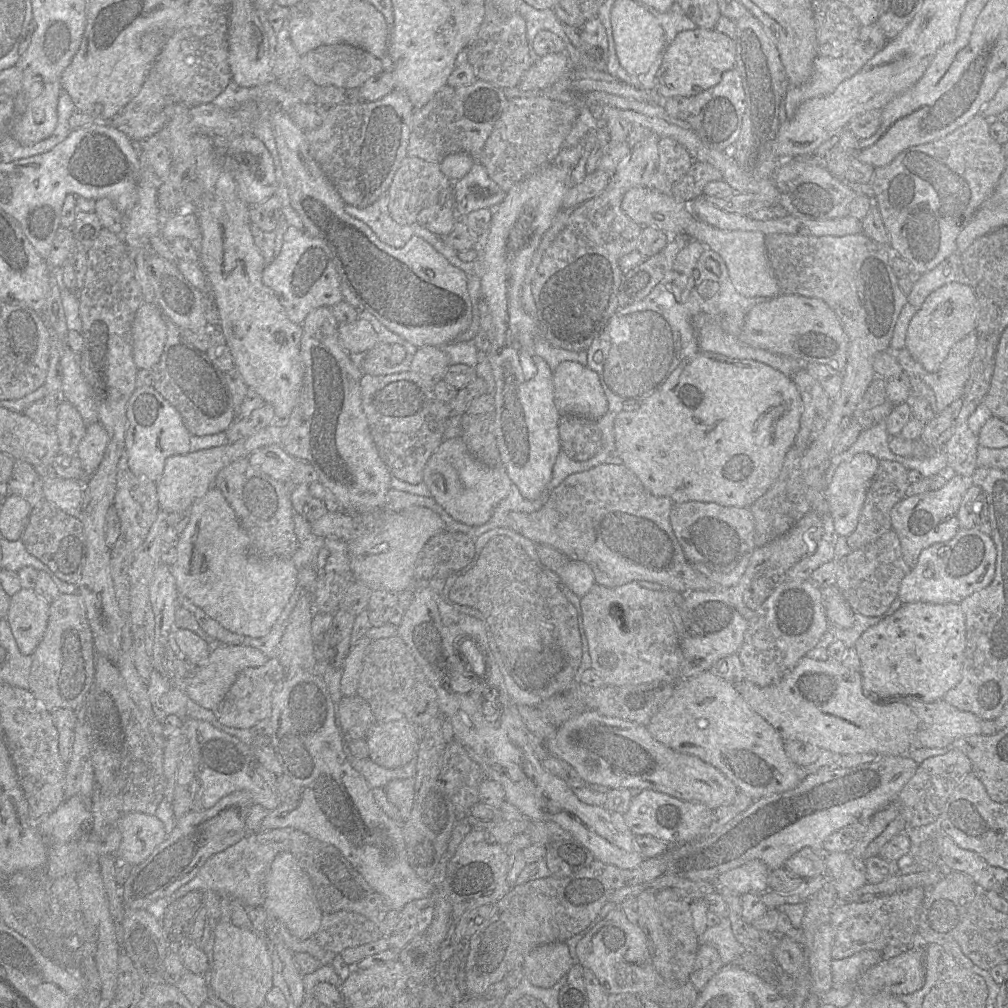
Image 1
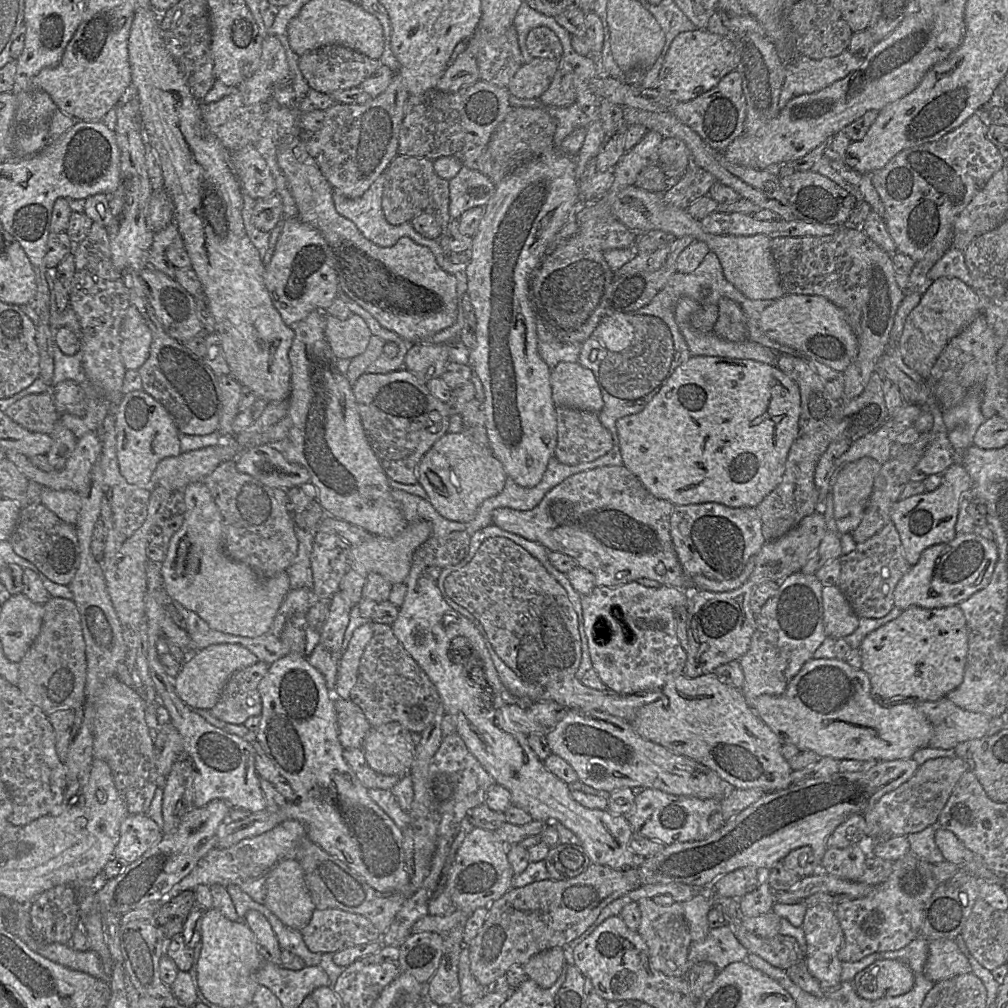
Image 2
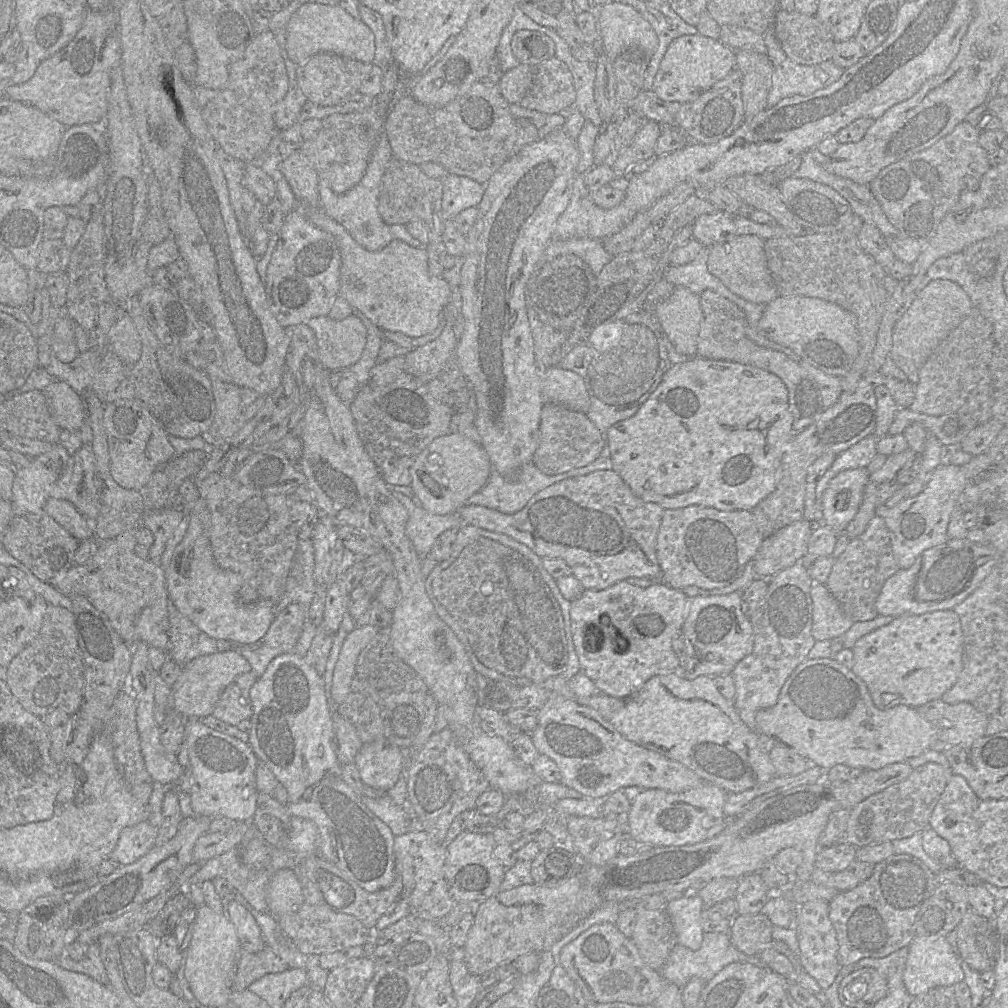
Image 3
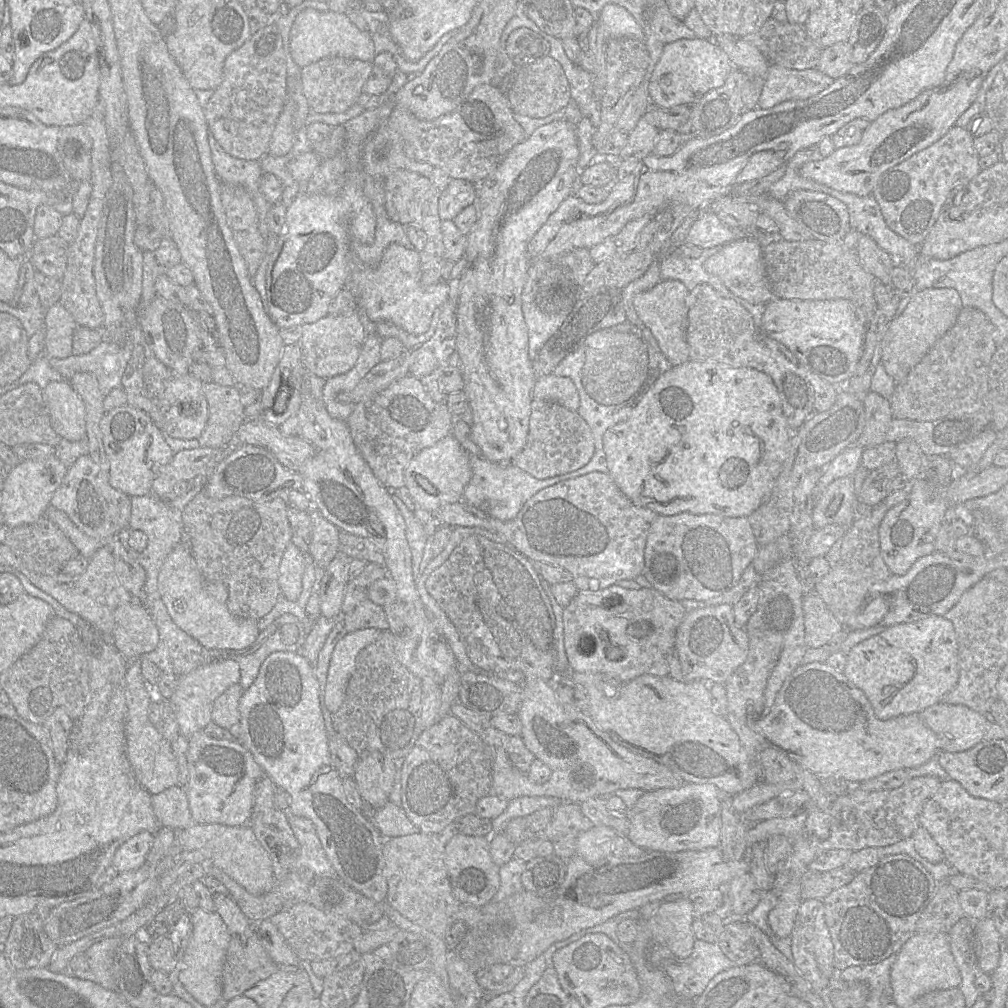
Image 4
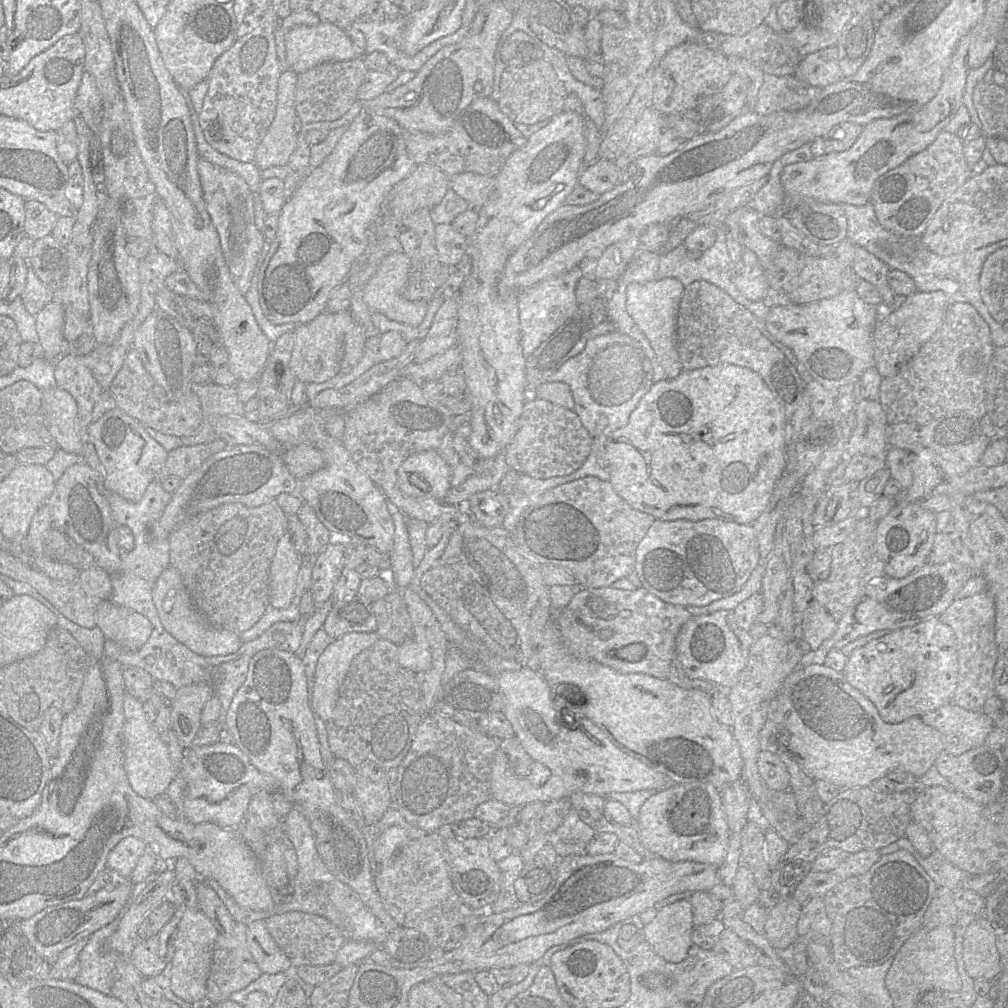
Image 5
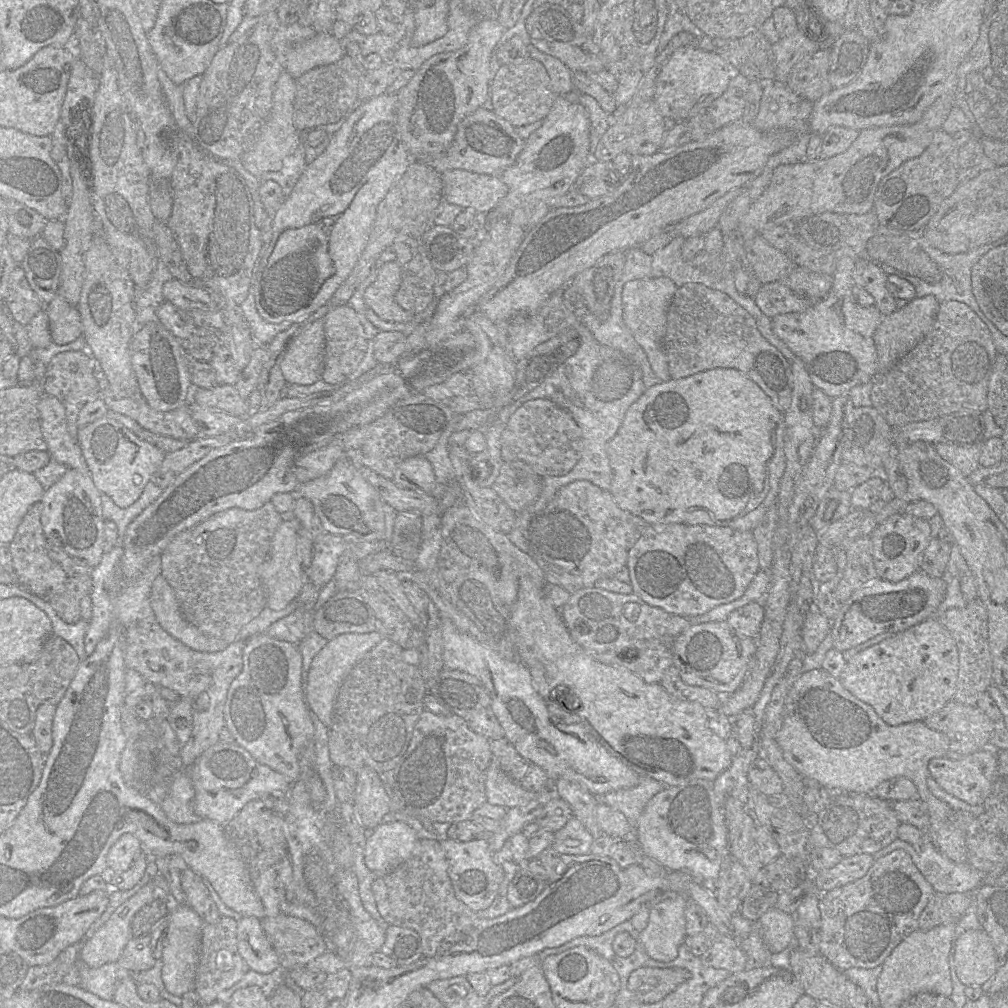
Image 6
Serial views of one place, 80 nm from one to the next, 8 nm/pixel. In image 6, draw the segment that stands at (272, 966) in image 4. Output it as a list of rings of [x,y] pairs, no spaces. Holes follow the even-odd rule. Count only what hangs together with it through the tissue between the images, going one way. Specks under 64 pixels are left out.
[[[222,916],[215,924],[205,923],[193,990],[209,1005],[218,1000],[222,991],[240,981],[249,970],[238,950],[237,921]]]

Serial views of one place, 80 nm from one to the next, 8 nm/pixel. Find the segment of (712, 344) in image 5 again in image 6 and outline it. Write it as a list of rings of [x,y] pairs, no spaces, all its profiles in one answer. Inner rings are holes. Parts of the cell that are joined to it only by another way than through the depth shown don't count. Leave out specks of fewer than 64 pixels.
[[[688,283],[675,291],[667,310],[663,348],[672,380],[715,368],[733,368],[759,385],[781,413],[791,404],[791,361],[762,336],[755,319],[742,306],[719,290]]]

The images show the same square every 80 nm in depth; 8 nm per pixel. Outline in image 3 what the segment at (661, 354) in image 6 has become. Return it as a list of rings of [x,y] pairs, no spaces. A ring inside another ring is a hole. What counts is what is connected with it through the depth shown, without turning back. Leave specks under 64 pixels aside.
[[[676,286],[667,299],[652,307],[652,311],[677,353],[689,358],[697,356],[703,318],[699,296],[683,286]]]

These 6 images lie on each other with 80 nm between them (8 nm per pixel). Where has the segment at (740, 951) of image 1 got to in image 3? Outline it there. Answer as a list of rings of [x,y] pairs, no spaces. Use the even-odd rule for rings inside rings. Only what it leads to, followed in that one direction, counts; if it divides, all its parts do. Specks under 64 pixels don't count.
[[[704,933],[702,946],[697,951],[676,945],[660,970],[660,974],[666,981],[682,989],[691,979],[698,978],[708,983],[726,966],[743,962],[747,962],[747,956],[734,947],[729,933]]]

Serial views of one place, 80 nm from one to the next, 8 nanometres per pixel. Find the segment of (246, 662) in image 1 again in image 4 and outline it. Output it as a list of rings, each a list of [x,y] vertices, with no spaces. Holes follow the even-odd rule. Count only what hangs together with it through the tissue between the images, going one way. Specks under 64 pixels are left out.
[[[232,659],[219,660],[200,666],[190,673],[178,677],[176,689],[169,701],[179,725],[180,735],[188,739],[195,732],[204,730],[205,726],[211,722],[211,712],[216,698],[239,681],[240,667]]]

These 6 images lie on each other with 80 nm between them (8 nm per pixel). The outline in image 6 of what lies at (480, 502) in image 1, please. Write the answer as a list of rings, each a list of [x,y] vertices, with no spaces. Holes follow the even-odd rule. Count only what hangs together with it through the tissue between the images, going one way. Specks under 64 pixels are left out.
[[[425,456],[404,460],[395,470],[392,481],[401,489],[426,494],[431,494],[438,485],[433,466]]]

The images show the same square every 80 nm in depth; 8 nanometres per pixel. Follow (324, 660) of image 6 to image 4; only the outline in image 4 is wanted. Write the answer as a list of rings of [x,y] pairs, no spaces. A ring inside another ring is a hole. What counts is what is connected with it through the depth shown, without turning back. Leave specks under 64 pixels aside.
[[[367,628],[346,634],[336,644],[331,655],[322,703],[334,714],[342,705],[348,682],[355,668],[357,655],[375,642],[380,630]]]

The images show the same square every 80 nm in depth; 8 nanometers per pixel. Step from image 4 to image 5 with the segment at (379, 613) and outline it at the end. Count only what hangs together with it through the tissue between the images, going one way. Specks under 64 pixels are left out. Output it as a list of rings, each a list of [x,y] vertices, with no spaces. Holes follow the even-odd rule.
[[[359,594],[333,603],[322,629],[333,639],[350,632],[376,632],[378,624],[372,605]]]

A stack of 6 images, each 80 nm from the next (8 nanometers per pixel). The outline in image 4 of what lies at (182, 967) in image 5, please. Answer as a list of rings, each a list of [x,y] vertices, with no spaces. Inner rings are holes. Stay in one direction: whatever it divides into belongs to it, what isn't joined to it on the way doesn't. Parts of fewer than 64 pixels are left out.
[[[200,907],[191,909],[192,933],[183,953],[179,980],[185,989],[204,1006],[212,1006],[222,998],[222,973],[226,951],[231,936],[228,928],[215,912],[206,911]]]

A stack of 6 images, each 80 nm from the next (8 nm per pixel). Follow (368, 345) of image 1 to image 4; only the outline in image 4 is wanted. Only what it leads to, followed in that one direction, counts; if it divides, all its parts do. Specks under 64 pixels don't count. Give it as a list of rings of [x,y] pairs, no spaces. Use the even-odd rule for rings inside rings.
[[[356,312],[337,316],[328,313],[314,323],[301,326],[299,343],[303,366],[308,373],[326,380],[347,373],[356,364],[365,338],[363,325]]]

